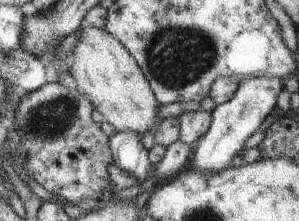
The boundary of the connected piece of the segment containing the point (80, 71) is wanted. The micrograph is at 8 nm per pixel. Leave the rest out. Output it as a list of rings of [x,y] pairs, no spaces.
[[[82,27],[73,51],[68,54],[68,70],[77,82],[76,89],[85,95],[115,131],[137,131],[141,136],[157,122],[161,105],[155,98],[143,71],[132,54],[104,28]]]

